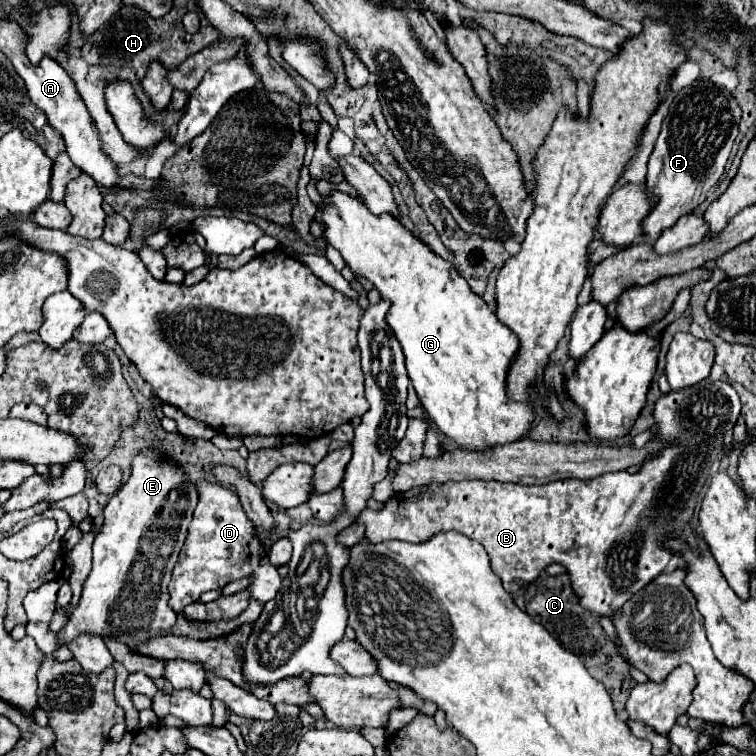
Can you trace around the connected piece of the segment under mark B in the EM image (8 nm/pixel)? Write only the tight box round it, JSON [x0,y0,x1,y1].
[356,378,740,616]

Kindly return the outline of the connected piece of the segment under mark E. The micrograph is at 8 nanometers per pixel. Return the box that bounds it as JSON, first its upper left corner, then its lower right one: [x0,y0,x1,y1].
[56,448,198,648]

